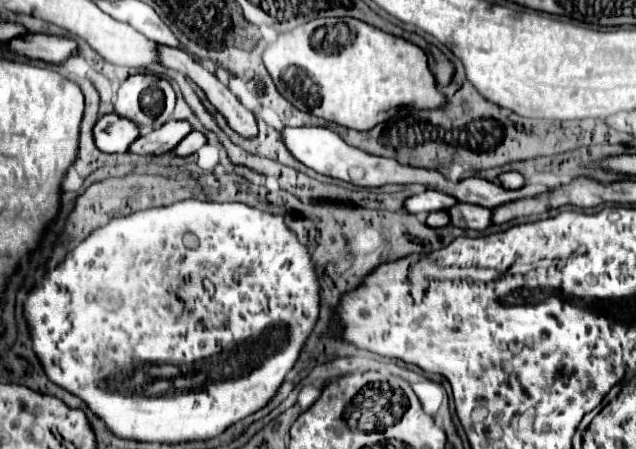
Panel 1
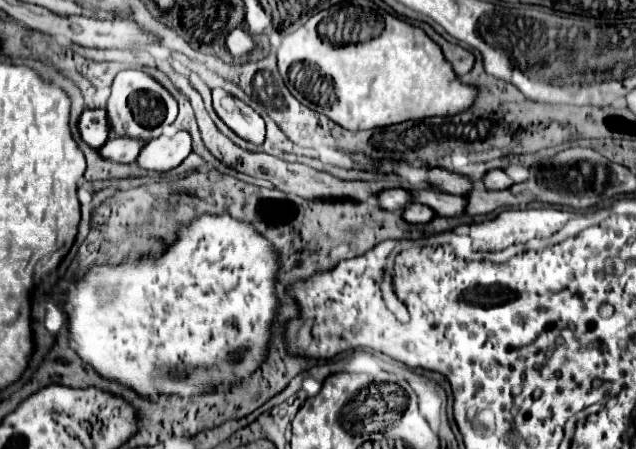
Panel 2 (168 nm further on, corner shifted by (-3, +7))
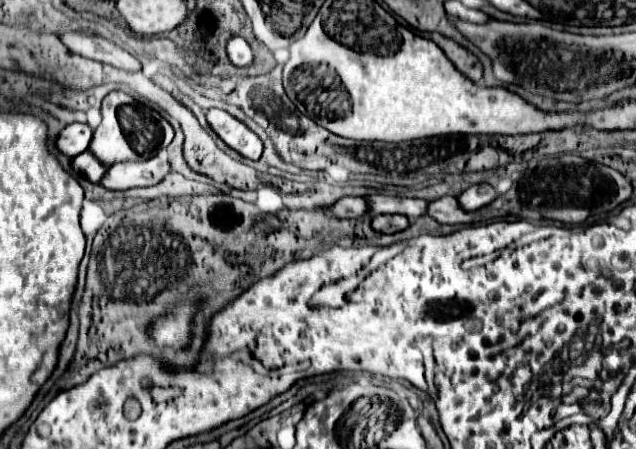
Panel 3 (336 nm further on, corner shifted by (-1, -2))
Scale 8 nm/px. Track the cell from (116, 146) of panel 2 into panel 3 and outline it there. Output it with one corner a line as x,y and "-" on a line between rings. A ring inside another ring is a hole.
85,151
85,153
81,153
81,155
77,155
75,159
73,159
73,167
77,169
77,171
81,171
89,181
93,181
93,183
99,183
101,179
103,179
103,175
107,173
107,165
103,165
91,151

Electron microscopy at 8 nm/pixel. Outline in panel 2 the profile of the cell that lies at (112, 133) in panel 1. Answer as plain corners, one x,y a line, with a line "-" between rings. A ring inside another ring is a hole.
83,110
79,116
79,134
85,144
91,148
101,148
107,142
109,136
109,124
107,124
107,112
105,110

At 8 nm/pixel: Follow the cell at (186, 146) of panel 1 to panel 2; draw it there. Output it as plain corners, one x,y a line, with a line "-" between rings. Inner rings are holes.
177,132
173,138
159,136
143,146
143,152
137,156
137,164
149,172
167,172
177,168
183,158
191,152
191,136
189,132

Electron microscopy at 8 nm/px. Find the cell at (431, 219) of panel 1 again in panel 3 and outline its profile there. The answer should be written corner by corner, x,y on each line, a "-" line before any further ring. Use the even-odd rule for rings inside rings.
375,215
371,219
371,225
381,233
397,233
409,227
409,219
403,215

